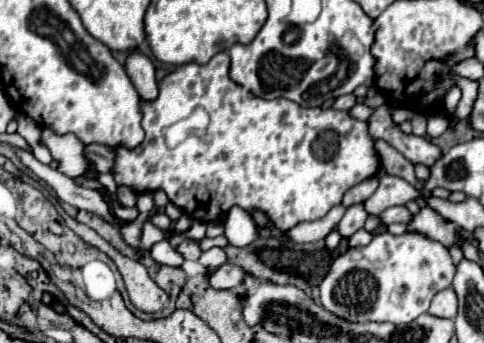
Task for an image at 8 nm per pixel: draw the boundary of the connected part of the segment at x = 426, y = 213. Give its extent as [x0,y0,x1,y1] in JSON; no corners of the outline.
[407,207,455,247]

